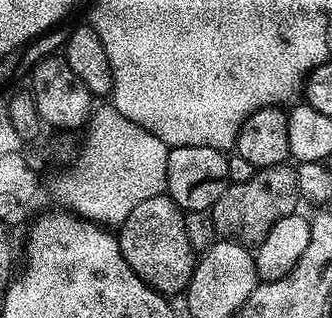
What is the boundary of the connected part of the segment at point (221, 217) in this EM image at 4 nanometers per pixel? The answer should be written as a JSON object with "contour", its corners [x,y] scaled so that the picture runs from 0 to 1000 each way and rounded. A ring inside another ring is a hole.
{"contour":[[[877,519],[774,528],[753,566],[729,566],[690,579],[681,604],[657,616],[633,664],[645,692],[645,717],[666,752],[711,761],[723,774],[765,780],[849,692],[849,679],[895,670],[892,648],[910,635],[901,566],[892,535]]]}

